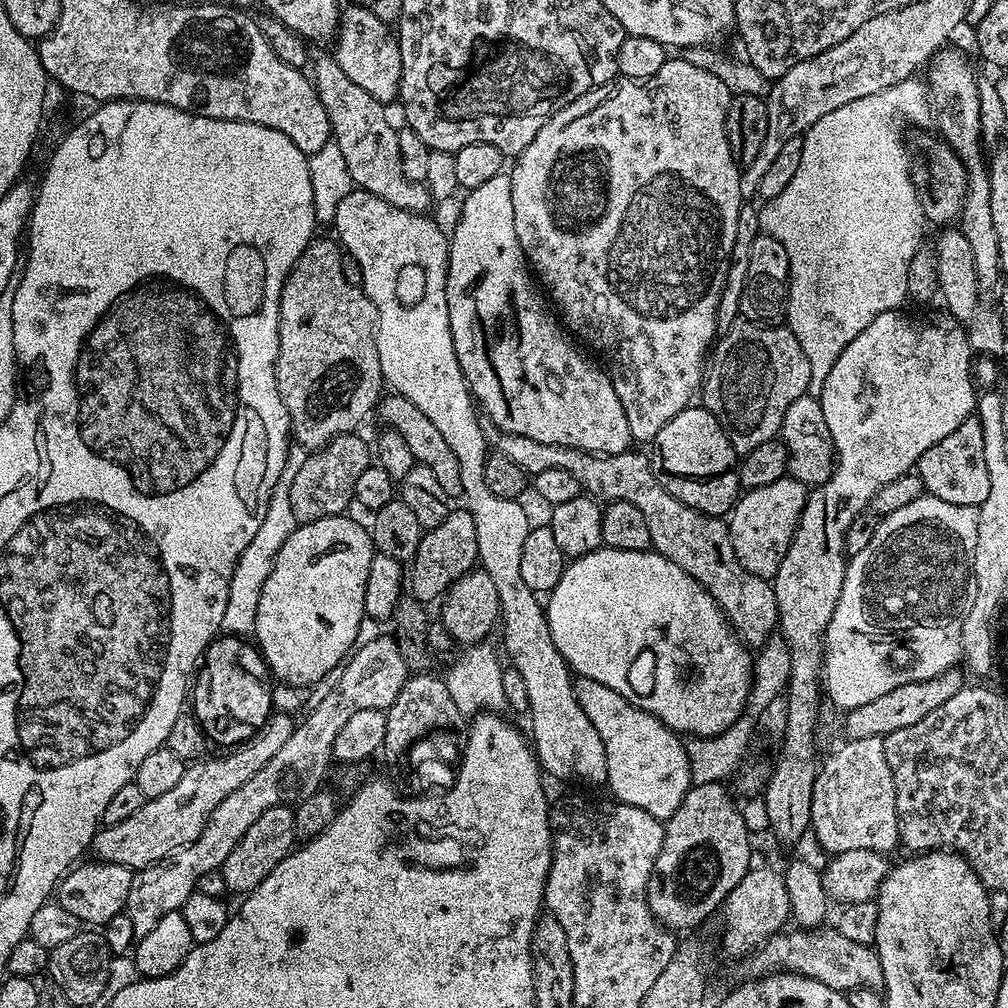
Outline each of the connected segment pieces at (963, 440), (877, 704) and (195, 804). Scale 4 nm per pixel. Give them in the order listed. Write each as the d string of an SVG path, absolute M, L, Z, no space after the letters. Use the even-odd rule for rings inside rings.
M970 418L954 430L954 434L946 434L942 442L934 442L926 454L922 454L918 465L918 475L924 483L924 491L934 498L942 498L942 502L954 502L954 506L979 506L986 502L986 497L990 495L990 474L986 470L986 445L982 438L982 426L980 421Z
M953 666L929 680L919 680L898 686L890 690L890 694L882 694L882 698L874 698L874 702L866 702L866 706L847 709L845 716L848 717L844 720L845 737L848 740L870 738L894 730L902 730L905 726L914 726L914 722L926 718L930 710L938 710L938 706L943 706L948 699L954 698L954 694L958 694L958 690L966 687L963 675L965 676L965 673L959 667Z
M272 714L245 743L233 747L227 753L229 756L216 756L213 760L201 758L189 763L178 786L173 786L159 798L145 800L142 810L130 814L130 818L101 827L97 831L90 845L91 851L96 851L95 859L139 870L149 868L154 862L166 858L166 854L176 848L194 842L198 834L202 834L218 802L234 794L234 790L238 790L242 782L247 782L252 775L258 774L258 770L262 770L262 766L266 766L266 762L270 762L270 758L278 754L278 749L285 744L286 738L290 738L293 727L291 715Z

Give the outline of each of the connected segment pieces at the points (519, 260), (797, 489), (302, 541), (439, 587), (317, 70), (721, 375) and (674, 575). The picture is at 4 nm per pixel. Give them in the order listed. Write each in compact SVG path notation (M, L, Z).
M501 174L490 178L483 186L471 189L465 196L468 197L465 198L464 205L460 208L460 217L456 220L456 229L450 232L448 241L446 302L450 314L450 330L452 331L454 350L458 354L458 362L462 371L464 371L466 382L472 390L477 405L482 409L483 415L487 419L493 420L503 432L518 434L522 438L534 438L534 442L546 442L547 444L557 444L567 448L577 448L583 452L595 452L598 456L613 456L629 451L634 444L630 434L630 422L626 422L622 402L618 402L618 394L614 394L614 386L610 382L607 371L561 327L555 315L552 317L548 313L548 308L550 309L549 301L546 299L545 293L538 287L537 281L530 271L528 259L524 256L522 246L514 234L514 198L512 197L511 175Z
M781 478L770 482L770 486L747 489L737 499L727 526L734 542L734 554L741 566L750 570L750 574L765 578L775 577L794 538L794 530L800 521L804 504L808 501L809 491L807 484L791 478Z
M350 517L318 518L297 526L282 542L274 570L262 586L255 643L280 684L307 689L327 672L335 673L357 647L360 623L366 618L366 580L374 545L371 531Z
M463 506L453 507L438 522L438 526L427 529L421 535L416 557L410 562L412 568L411 595L428 606L431 600L439 601L453 584L467 576L477 567L478 533L474 530L474 518Z
M331 51L320 52L317 56L315 53L311 57L310 79L316 86L322 106L326 106L326 118L330 118L332 127L332 140L338 150L342 150L342 158L346 158L346 170L350 170L353 185L361 192L369 192L390 202L390 206L398 206L407 212L427 213L428 204L433 203L432 196L423 183L412 180L404 173L400 133L397 125L388 121L389 109L366 94L362 86L350 82Z
M737 322L715 341L702 385L702 407L714 414L714 418L718 418L726 438L730 438L734 446L737 457L743 458L750 454L750 450L762 446L762 442L770 442L779 437L786 410L790 410L790 406L794 406L798 398L806 395L809 382L810 362L806 362L806 354L802 354L798 338L794 338L787 326Z
M603 546L596 551L577 556L565 567L562 578L554 590L547 593L546 611L548 613L548 625L550 626L550 638L554 638L554 646L558 646L558 654L566 661L569 669L577 677L594 682L602 682L602 686L610 686L610 690L618 690L626 702L654 714L668 728L677 734L691 734L692 736L720 736L727 728L733 727L740 716L740 711L750 700L752 690L752 677L754 675L754 664L752 668L752 656L747 647L742 643L739 636L732 631L732 626L724 611L714 602L714 598L703 586L686 570L674 566L665 556L655 550L646 552L631 552L630 550L618 550L617 548L605 548Z

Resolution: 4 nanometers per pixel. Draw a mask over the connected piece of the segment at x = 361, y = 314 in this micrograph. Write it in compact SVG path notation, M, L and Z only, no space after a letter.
M320 236L313 237L313 239L307 244L306 250L302 250L302 254L298 258L298 262L292 267L292 272L286 278L286 282L282 286L282 298L280 299L280 321L278 322L278 358L276 359L276 365L274 366L274 374L276 375L276 385L278 386L278 394L282 394L282 402L286 406L286 410L288 411L288 417L290 418L290 422L292 423L292 436L294 437L295 443L300 444L305 448L305 450L315 450L318 448L326 447L335 436L344 436L348 432L356 432L359 429L359 424L363 422L364 419L367 418L368 415L373 415L374 409L379 405L382 399L382 391L380 392L380 388L383 389L385 387L384 375L382 374L382 362L378 362L378 342L376 341L376 332L380 329L380 319L378 318L378 310L374 306L374 302L370 302L370 298L368 295L364 293L363 287L358 284L351 284L350 282L346 282L346 274L342 274L342 249L339 243L332 239L328 238L320 238Z

